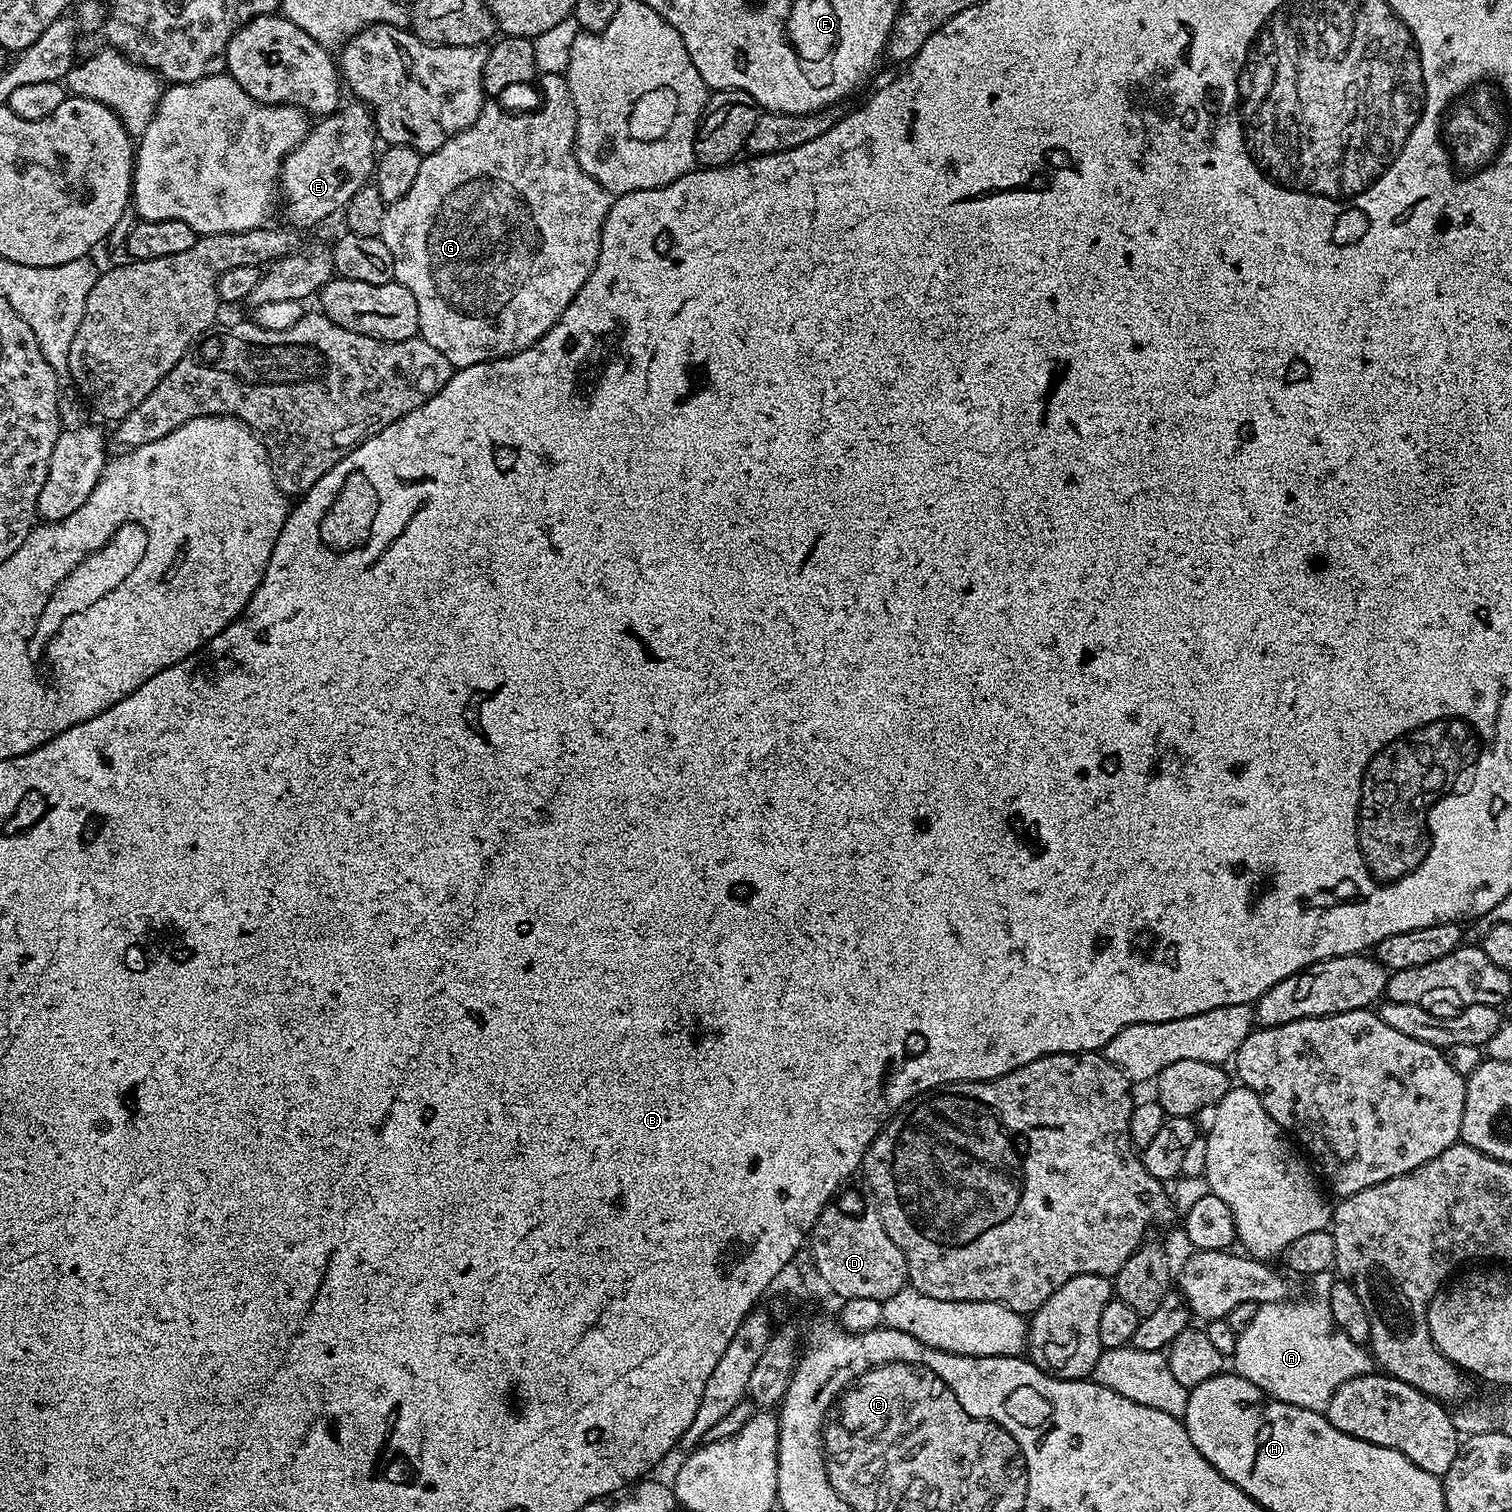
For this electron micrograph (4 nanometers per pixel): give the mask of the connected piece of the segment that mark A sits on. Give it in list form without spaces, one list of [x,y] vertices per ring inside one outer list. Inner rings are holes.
[[[1327,1299],[1320,1300],[1279,1300],[1257,1307],[1253,1321],[1246,1330],[1238,1333],[1236,1349],[1230,1357],[1230,1364],[1234,1367],[1235,1375],[1254,1382],[1273,1400],[1290,1402],[1294,1406],[1302,1406],[1306,1410],[1327,1413],[1330,1398],[1350,1378],[1366,1376],[1373,1371],[1374,1361],[1369,1349],[1363,1344],[1356,1344],[1334,1322],[1328,1309]]]

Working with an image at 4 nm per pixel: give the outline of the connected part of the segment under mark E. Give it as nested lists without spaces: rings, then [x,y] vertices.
[[[351,103],[313,123],[306,139],[284,158],[278,192],[288,203],[287,223],[293,229],[312,228],[327,216],[337,215],[373,179],[378,136],[372,114],[367,104]]]

